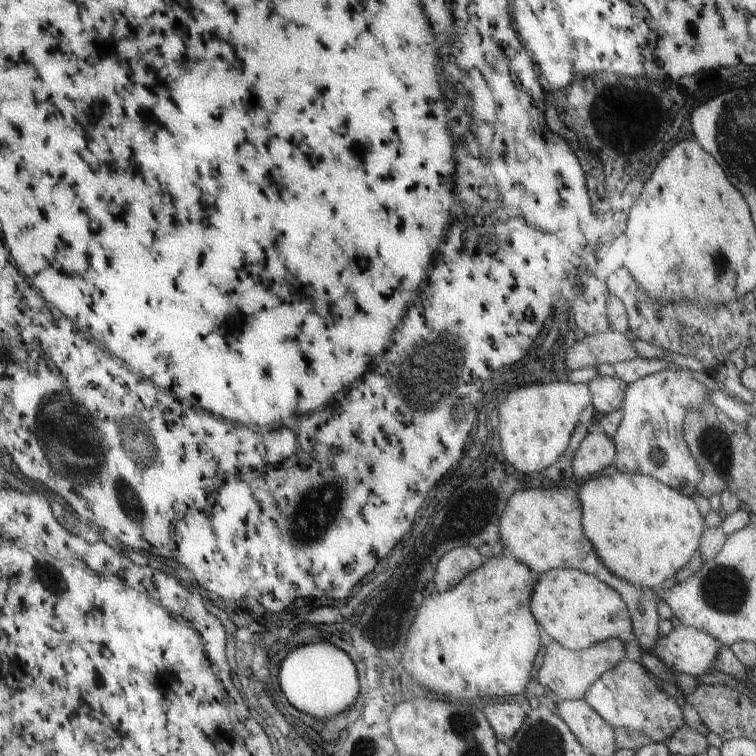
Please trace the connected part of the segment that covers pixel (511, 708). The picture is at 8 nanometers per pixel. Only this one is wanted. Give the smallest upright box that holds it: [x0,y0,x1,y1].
[483,703,526,745]

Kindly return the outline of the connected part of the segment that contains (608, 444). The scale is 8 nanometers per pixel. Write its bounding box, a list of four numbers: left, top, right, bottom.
[569,433,615,478]

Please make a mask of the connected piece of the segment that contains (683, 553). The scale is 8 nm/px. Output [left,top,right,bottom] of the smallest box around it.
[576,474,705,588]

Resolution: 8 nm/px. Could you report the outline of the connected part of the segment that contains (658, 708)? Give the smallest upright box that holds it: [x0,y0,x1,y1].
[581,658,689,743]

